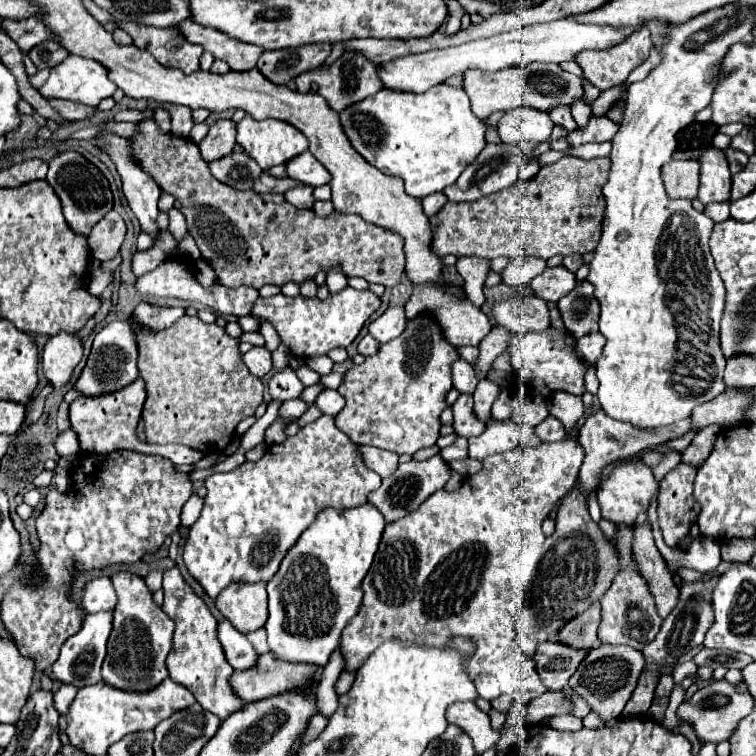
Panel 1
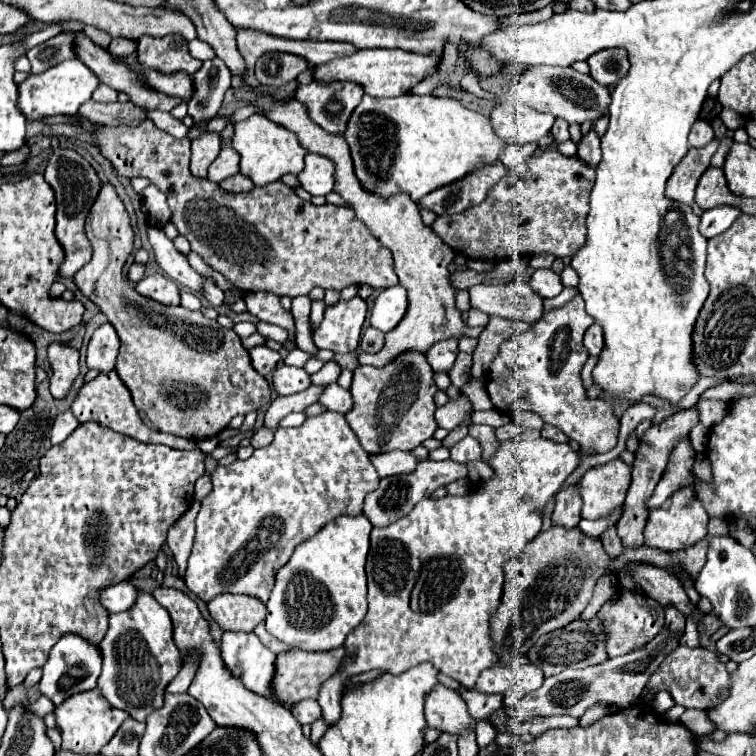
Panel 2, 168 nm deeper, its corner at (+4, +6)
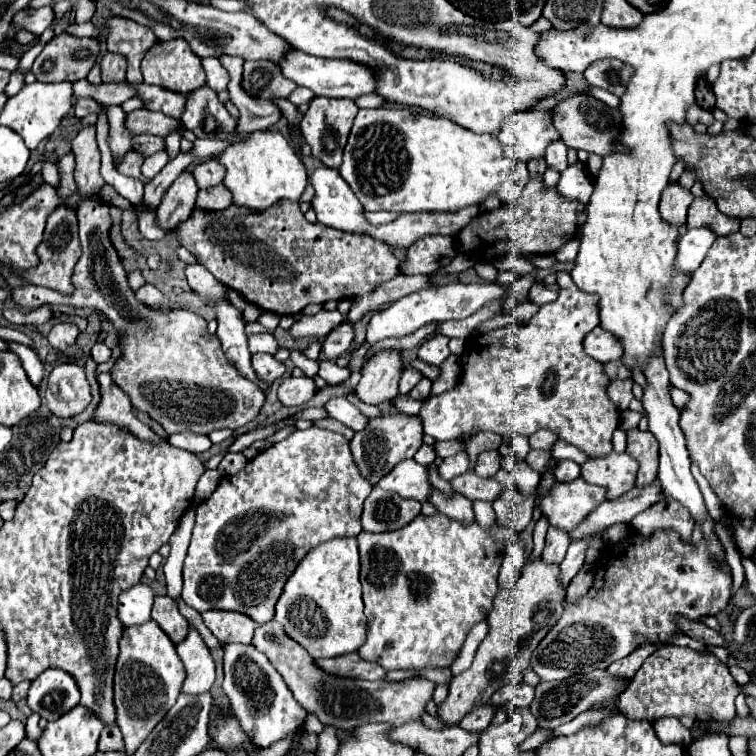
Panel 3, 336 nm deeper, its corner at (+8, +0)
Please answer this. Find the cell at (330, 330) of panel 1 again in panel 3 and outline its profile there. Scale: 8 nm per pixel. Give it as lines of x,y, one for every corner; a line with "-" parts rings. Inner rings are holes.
346,321
342,325
338,325
322,343
322,353
328,359
336,359
340,355
344,355
350,349
350,343
354,339
354,331
352,325
348,325

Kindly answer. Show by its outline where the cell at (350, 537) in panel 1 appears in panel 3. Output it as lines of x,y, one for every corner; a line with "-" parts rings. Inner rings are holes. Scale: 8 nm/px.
332,539
320,549
314,549
300,561
296,573
288,579
280,601
276,603
274,619
284,625
284,631
300,643
314,659
330,659
354,653
366,641
366,615
358,581
358,541

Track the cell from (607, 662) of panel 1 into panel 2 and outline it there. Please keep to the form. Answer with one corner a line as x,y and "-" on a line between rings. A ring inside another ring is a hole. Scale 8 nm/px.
596,703
596,705
592,705
592,707
580,717
580,725
584,727
584,725
590,725
590,723
602,719
604,715
608,715
608,709
610,709
610,705
604,705
604,703

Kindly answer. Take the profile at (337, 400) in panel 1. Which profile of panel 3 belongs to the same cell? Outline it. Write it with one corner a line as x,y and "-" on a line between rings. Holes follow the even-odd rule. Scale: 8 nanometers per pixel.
334,397
326,403
326,411
332,419
338,419
352,431
362,431
368,425
368,417
358,411
356,405
352,405
346,397

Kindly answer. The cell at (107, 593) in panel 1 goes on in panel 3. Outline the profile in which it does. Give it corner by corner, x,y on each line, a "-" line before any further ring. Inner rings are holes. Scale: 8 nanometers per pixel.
138,583
132,589
124,591
118,607
118,617
124,623
124,627
146,623
150,619
152,603
154,603
154,591
146,583

